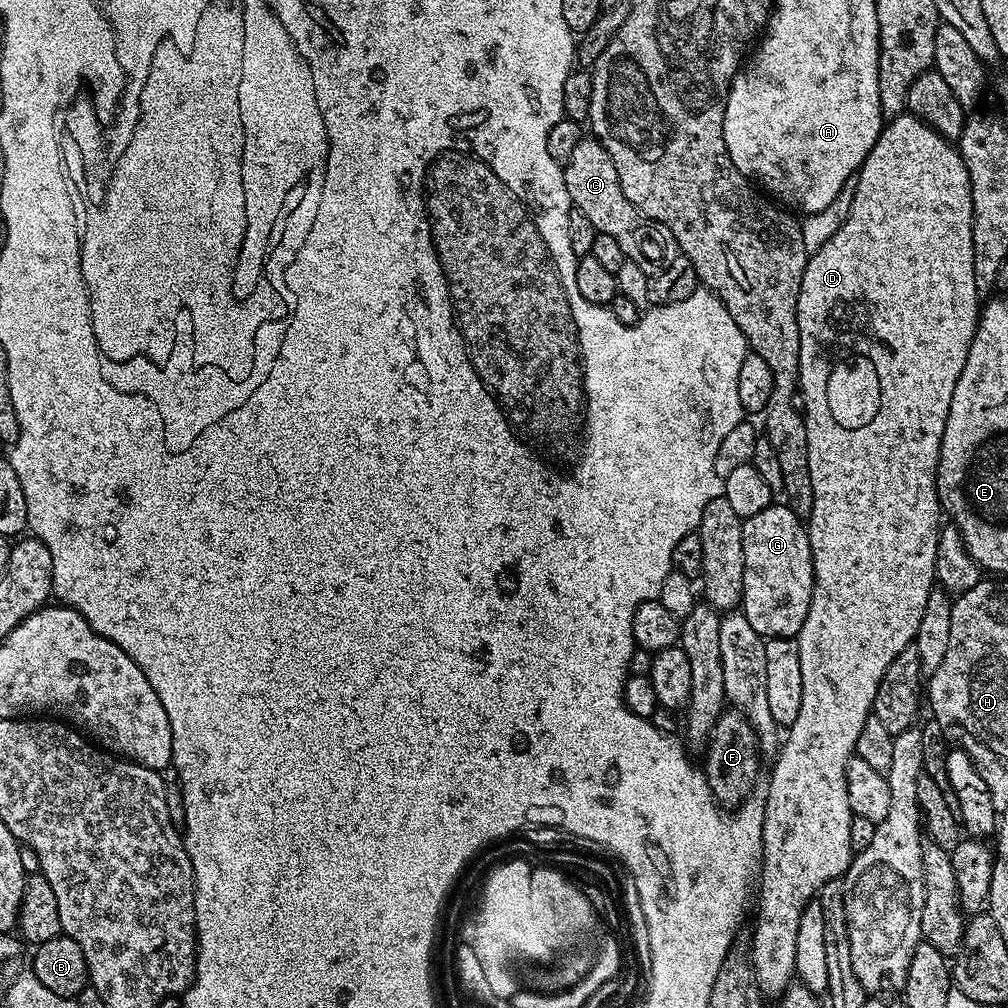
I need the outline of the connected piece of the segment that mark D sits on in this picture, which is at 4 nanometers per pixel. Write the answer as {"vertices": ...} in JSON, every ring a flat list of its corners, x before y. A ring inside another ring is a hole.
{"vertices":[[911,114,893,116,880,129,878,142,874,142,870,154,865,158,854,179,856,181,854,202,850,202,850,214,846,222,842,222,838,234,834,234,834,238,830,238,830,242,826,242,822,250,809,255,808,265,802,274,802,286,798,290,798,304,816,304,816,324,820,324,820,320,824,320,824,324,832,320,832,328,836,328,836,332,832,332,832,352,828,352,828,336,824,336,824,340,816,336,816,344,812,344,812,332,808,332,808,344,800,344,798,392,802,397,806,426,810,486,814,486,814,506,806,518,814,586,806,622,802,622,800,635,795,637,798,658,802,661,802,710,798,710,798,718,794,718,792,725,787,728,786,735,775,753,776,761,772,764,772,777,768,780,768,796,763,797,764,850,762,863,758,869,760,909,756,912,756,933,751,933,750,936,750,959,755,983,759,991,761,988,762,991,769,992,772,998,784,993,797,975,795,946,802,912,814,900,821,888,826,887,831,880,841,879,852,865,854,853,850,846,850,822,853,814,850,810,846,782,848,759,856,751,858,733,862,731,866,718,872,715,872,703,878,694,882,674,886,674,890,662,894,662,894,658,898,658,898,654,902,654,902,650,906,650,915,641,918,622,922,622,926,602,937,583,936,555,942,527,940,521,942,505,936,489,936,467,942,446,942,430,946,430,946,414,950,414,950,398,954,398,954,386,958,386,962,366,966,366,966,358,970,354,976,324,980,321,982,311,982,293,974,286,972,187,970,174,966,170,966,162,960,156,959,147,942,134,935,132,917,116]]}

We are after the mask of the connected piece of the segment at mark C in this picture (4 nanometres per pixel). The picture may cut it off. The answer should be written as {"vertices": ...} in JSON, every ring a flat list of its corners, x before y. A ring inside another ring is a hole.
{"vertices":[[581,138,578,146,574,146,574,154,570,154,567,164,563,165,566,190,572,199,572,206,582,210,586,218,596,227,597,232,610,234,622,246,625,257,649,274,662,271,678,255,676,239,665,224,657,220,649,220,640,215,638,209,622,194,622,186,618,182,618,170,614,170,614,162,610,154,595,138]]}

